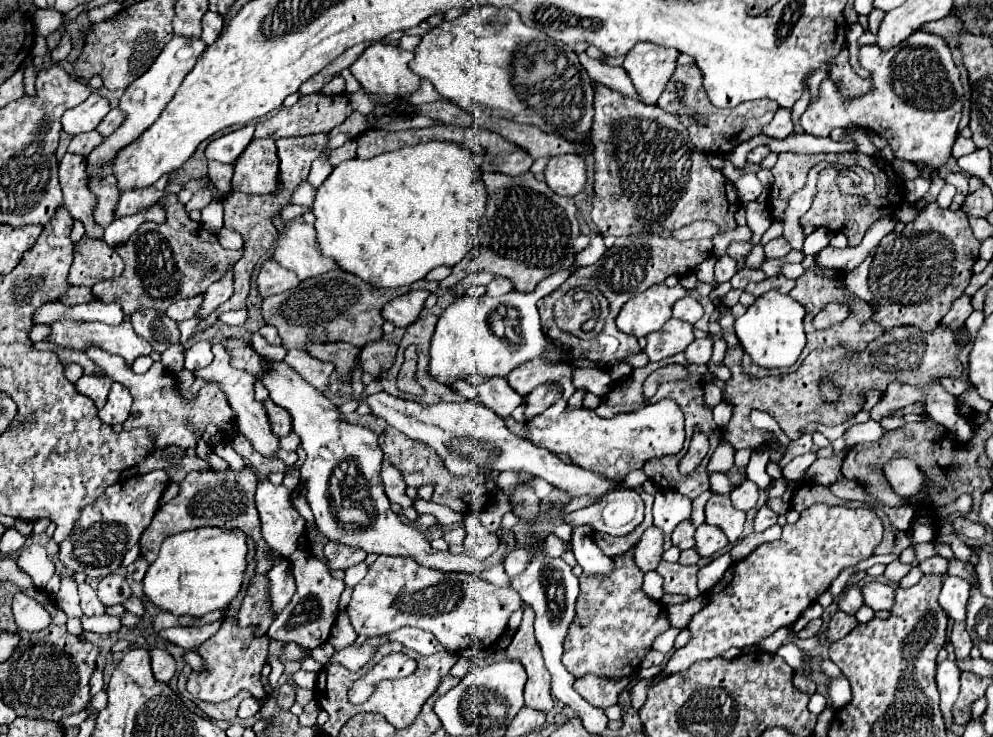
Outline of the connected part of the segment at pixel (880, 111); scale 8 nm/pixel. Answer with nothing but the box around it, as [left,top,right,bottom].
[799,30,963,168]

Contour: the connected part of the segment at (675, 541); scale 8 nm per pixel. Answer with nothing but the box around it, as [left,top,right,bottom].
[672,520,695,550]

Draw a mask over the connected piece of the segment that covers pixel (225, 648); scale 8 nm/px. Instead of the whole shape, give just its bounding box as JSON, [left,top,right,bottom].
[187,620,267,702]

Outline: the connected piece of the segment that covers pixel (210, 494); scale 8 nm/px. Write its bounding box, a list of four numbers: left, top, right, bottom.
[139,468,271,574]

